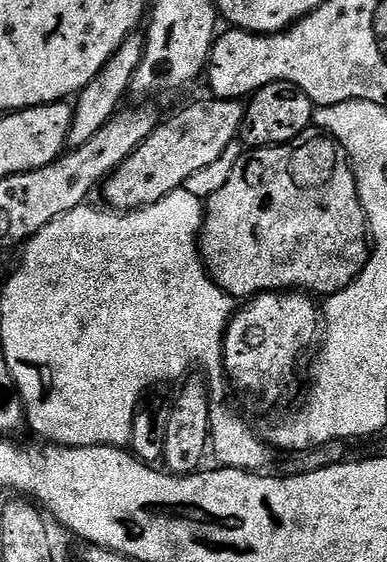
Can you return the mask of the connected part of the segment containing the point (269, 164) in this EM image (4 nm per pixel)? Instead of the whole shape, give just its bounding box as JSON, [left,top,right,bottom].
[199,129,371,301]

